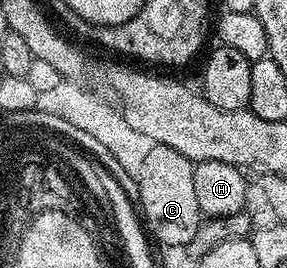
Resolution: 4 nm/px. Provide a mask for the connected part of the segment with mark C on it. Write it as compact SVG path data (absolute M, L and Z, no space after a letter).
M163 144L153 145L140 165L136 177L136 204L146 232L166 248L185 249L192 238L196 238L196 230L200 230L202 225L204 217L200 202L196 202L196 189L192 179L194 166L194 161L184 158L180 150L172 150L172 146Z

